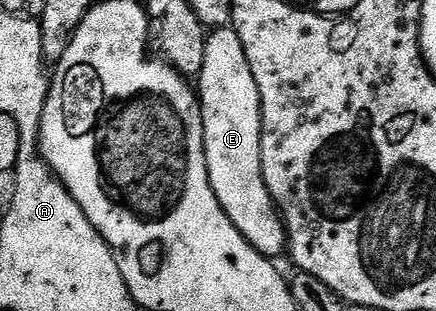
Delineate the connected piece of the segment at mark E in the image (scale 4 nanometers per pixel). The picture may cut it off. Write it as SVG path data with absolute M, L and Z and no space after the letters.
M214 28L209 31L204 52L202 73L197 75L196 90L202 104L204 120L204 144L208 160L210 183L224 208L224 212L236 224L236 228L262 254L271 260L285 255L288 250L286 224L282 220L278 207L274 205L272 196L264 182L262 171L262 97L256 88L256 80L252 76L252 68L248 68L248 56L244 56L244 44L240 44L240 36L232 28Z

